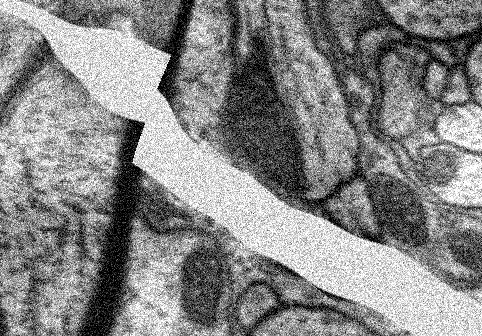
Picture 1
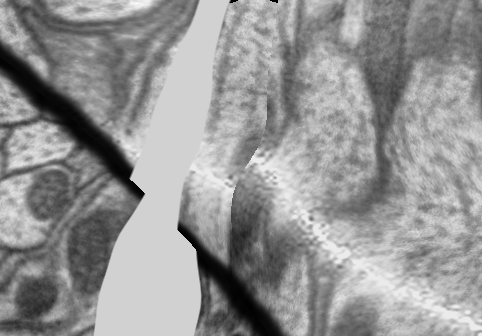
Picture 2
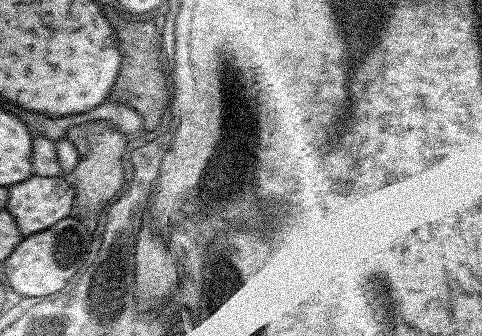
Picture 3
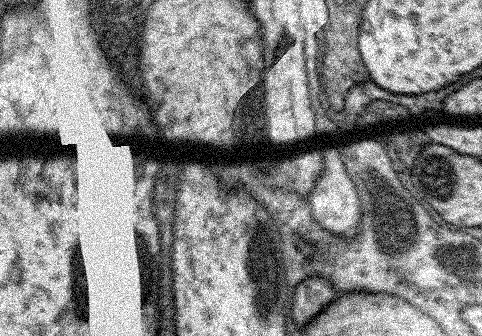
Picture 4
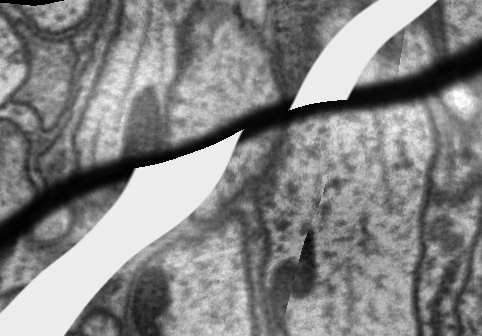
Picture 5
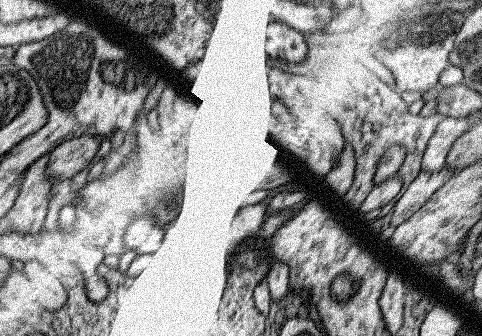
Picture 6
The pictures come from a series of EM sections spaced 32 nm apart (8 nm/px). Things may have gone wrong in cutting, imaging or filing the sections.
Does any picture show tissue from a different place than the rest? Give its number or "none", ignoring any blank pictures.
6

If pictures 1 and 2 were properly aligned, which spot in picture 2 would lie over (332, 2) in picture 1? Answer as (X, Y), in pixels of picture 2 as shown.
(106, 87)

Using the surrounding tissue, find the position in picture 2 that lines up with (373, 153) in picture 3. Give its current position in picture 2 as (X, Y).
(406, 227)

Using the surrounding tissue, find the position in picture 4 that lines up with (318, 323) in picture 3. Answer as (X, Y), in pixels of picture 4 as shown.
(201, 263)

